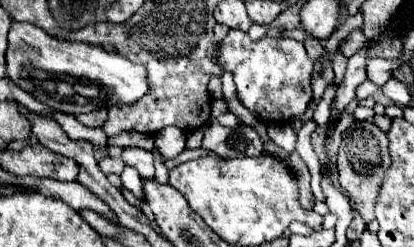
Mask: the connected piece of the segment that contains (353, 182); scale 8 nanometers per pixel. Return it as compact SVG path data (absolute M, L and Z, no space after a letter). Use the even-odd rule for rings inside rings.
M354 121L342 133L342 143L340 143L340 151L338 151L340 185L356 199L358 211L364 217L366 223L370 223L374 219L374 205L376 205L378 185L380 185L388 165L390 165L388 137L372 121Z

